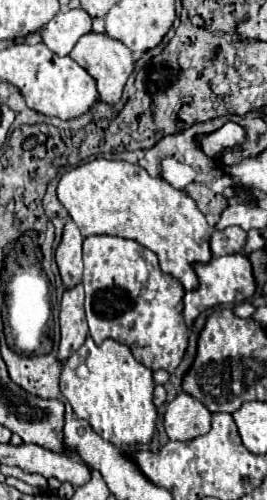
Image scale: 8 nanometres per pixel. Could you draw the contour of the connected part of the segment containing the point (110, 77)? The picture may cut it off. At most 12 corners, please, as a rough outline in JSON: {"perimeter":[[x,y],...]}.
{"perimeter":[[87,32],[69,54],[115,104],[133,72],[131,50]]}

